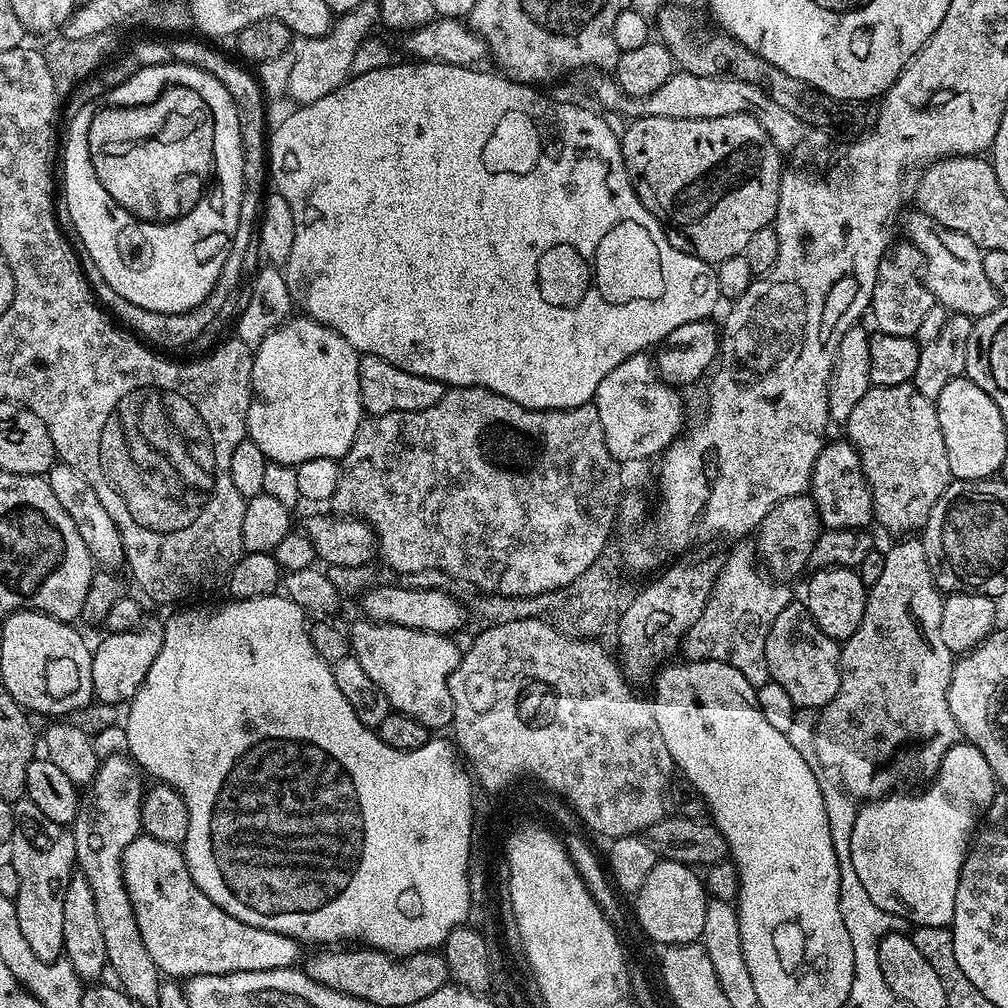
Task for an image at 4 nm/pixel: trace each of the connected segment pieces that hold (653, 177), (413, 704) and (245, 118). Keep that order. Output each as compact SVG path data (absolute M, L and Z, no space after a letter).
M746 114L722 118L658 118L637 116L620 136L620 149L634 190L664 228L668 241L678 250L697 256L713 266L726 258L744 255L746 242L758 230L775 221L780 193L780 153L770 134Z
M360 618L350 631L350 652L374 681L374 686L386 694L395 711L422 722L429 730L447 729L452 723L450 678L462 655L452 640L455 639L439 632L423 632Z
M156 38L160 40L136 40L128 49L119 53L117 62L113 68L110 66L103 67L96 75L81 83L75 89L74 99L77 105L84 104L87 100L97 100L104 92L109 92L114 86L118 86L126 78L130 78L138 70L142 70L146 66L154 66L155 64L189 64L190 66L198 66L202 70L206 70L210 74L214 74L214 78L218 78L218 82L222 82L222 86L226 86L226 90L230 90L230 98L234 98L236 109L238 110L238 118L240 119L240 137L244 143L244 168L245 179L252 180L265 179L266 176L266 128L264 132L264 100L265 93L262 91L262 85L255 75L252 76L243 68L243 63L235 64L228 56L223 56L216 48L211 48L211 43L205 42L203 39L184 40L188 38Z

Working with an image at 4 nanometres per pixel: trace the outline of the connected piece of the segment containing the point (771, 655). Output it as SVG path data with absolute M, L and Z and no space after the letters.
M793 602L774 618L766 638L766 666L771 683L782 686L790 694L797 709L825 708L840 693L840 649L814 622L804 602Z

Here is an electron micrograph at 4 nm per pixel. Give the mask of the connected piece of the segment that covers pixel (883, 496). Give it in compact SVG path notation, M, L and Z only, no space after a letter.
M910 382L907 384L899 384L898 386L882 386L871 387L866 394L862 394L862 402L858 402L858 406L854 406L854 410L850 414L850 418L846 421L847 439L856 447L856 453L860 456L861 470L864 472L864 478L868 483L868 490L872 495L872 515L875 523L881 524L888 532L900 532L896 534L912 534L915 530L923 529L924 523L928 521L928 515L932 507L938 502L938 498L942 498L942 494L948 489L952 480L952 471L950 470L950 462L946 462L946 442L942 442L942 430L938 426L938 414L936 413L936 405L931 400L927 400L922 394L918 394L918 390Z

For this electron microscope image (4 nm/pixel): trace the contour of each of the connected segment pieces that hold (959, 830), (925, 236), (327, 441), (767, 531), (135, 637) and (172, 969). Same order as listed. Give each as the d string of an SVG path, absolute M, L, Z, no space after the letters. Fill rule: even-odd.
M958 742L942 758L939 770L927 786L921 787L911 794L881 796L878 800L861 803L854 818L854 834L850 834L850 859L854 862L854 871L858 873L858 878L862 881L862 887L866 889L866 894L870 894L870 898L879 908L895 916L902 917L909 925L949 927L954 918L954 910L956 909L954 894L958 894L958 878L962 874L964 860L968 857L968 849L974 839L974 833L983 821L984 813L988 811L988 807L995 800L997 791L998 785L994 774L990 770L990 762L986 762L986 758L982 758L982 750L978 750L970 743Z
M913 210L908 216L906 240L924 255L928 288L949 313L961 312L979 318L1000 307L1002 298L996 293L994 286L990 286L990 278L986 278L986 270L982 266L984 252L974 242L970 242L966 234L934 222L934 218L930 218L925 212Z
M303 314L285 320L254 348L247 439L256 443L266 459L278 464L295 466L314 458L339 461L350 450L365 415L360 404L359 365L360 356L356 349L332 328L322 326Z
M811 495L791 496L774 505L758 529L758 556L767 575L780 582L792 582L800 571L808 568L810 552L821 533L820 515Z
M152 620L145 628L108 632L105 637L92 653L92 691L97 701L120 706L136 697L150 666L154 666L154 658L158 658L158 650L162 648L164 624Z
M147 834L138 835L134 842L130 842L130 846L126 846L122 866L124 885L134 906L134 916L138 918L138 930L142 930L142 942L146 942L150 958L154 958L165 977L187 978L206 974L278 970L291 968L301 959L301 945L294 938L274 934L246 922L238 922L238 918L226 914L222 906L214 906L214 902L210 902L210 898L206 898L206 894L202 894L202 890L194 882L183 851L177 845L158 842L158 838Z

